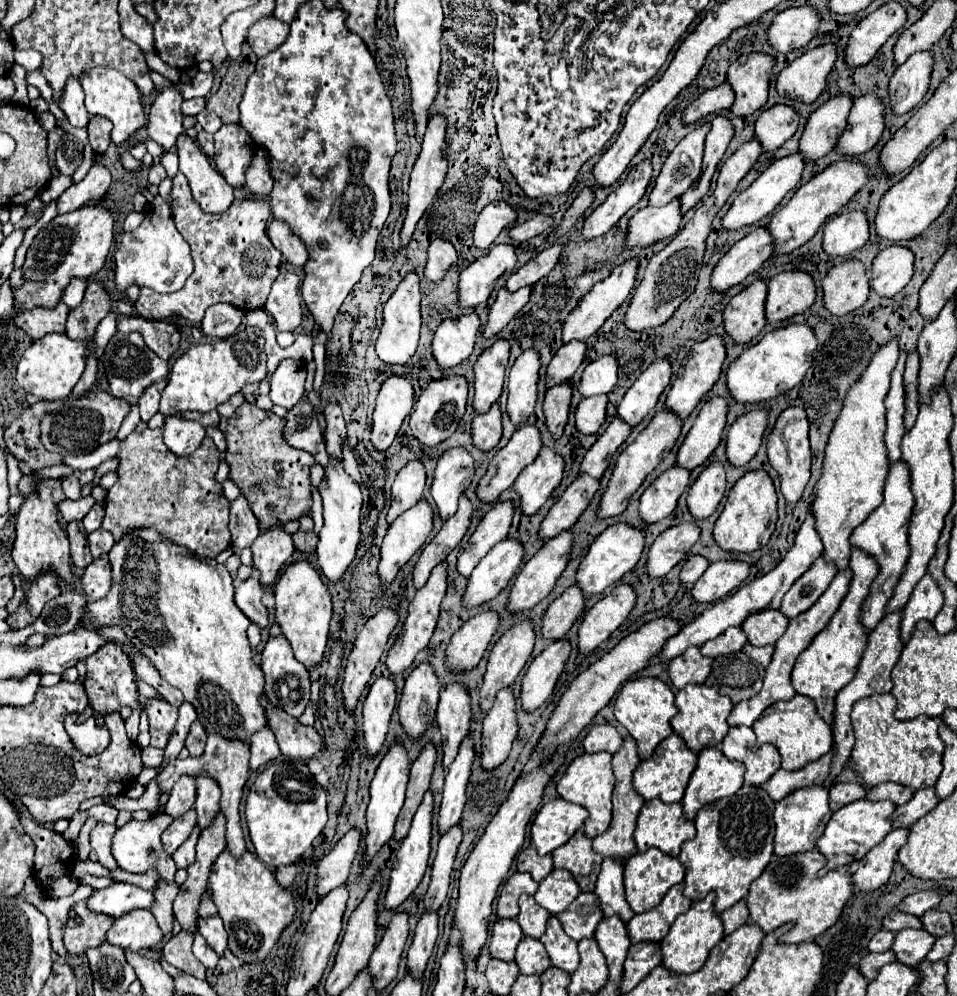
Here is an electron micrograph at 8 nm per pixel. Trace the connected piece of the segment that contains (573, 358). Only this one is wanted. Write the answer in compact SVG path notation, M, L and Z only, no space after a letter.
M571 340L569 344L561 346L557 350L557 354L553 356L553 360L549 362L547 372L545 372L547 388L569 382L571 376L575 374L575 370L579 368L579 364L581 364L581 360L585 356L585 350L587 350L585 342L579 342L579 340Z

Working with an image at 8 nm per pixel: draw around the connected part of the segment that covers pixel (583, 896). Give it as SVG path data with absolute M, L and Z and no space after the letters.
M581 892L567 910L557 914L563 930L573 940L593 938L595 928L599 920L603 918L603 912L599 908L599 898L593 892Z

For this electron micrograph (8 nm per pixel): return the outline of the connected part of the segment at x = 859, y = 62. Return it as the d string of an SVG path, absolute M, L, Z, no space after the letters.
M887 2L867 18L863 18L849 34L845 46L847 66L865 66L879 52L879 48L905 24L905 10L899 2Z

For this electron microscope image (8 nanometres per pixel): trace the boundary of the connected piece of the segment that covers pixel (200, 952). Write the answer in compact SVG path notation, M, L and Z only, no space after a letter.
M195 936L195 942L193 942L193 954L205 964L205 968L215 968L217 966L217 960L219 956L207 946L207 942L203 940L203 936Z

